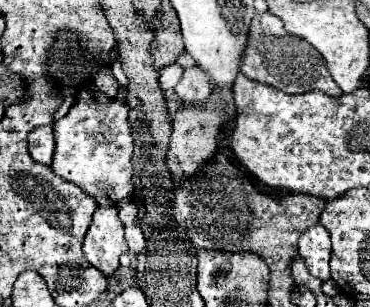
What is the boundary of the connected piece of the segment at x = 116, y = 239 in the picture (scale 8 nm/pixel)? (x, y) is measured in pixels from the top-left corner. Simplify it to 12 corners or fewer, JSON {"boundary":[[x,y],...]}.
{"boundary":[[97,207],[83,253],[105,275],[127,253],[117,207]]}

